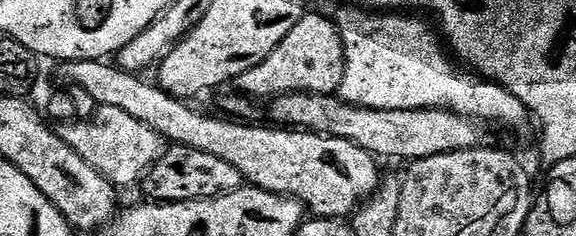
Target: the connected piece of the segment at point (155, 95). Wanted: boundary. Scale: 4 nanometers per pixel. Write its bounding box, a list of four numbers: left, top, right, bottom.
[63,59,382,219]

